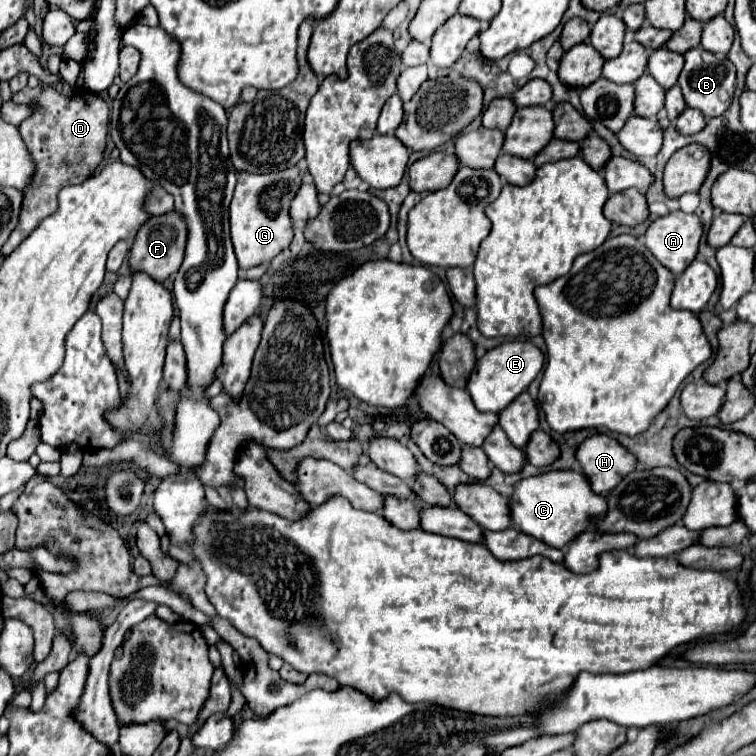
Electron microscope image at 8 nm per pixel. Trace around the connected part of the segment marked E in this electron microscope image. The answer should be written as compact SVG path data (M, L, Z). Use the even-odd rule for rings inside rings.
M509 341L489 349L481 359L477 359L477 365L467 381L467 391L473 405L483 413L503 411L537 377L543 367L543 359L543 353L529 341Z

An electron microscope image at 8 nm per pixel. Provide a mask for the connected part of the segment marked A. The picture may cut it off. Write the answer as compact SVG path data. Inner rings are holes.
M671 211L657 217L645 231L645 247L673 275L679 275L697 255L703 227L697 215Z

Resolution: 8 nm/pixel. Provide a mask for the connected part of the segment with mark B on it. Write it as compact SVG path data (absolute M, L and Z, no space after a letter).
M701 45L685 51L683 57L685 57L685 65L679 75L679 87L683 91L687 107L699 109L707 119L719 117L731 105L731 99L735 93L735 67L733 67L733 63L723 55L715 55L711 51L705 51Z

